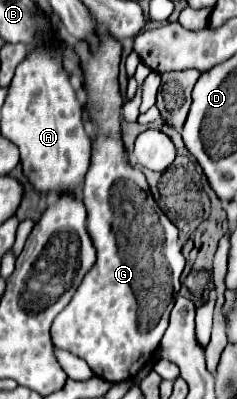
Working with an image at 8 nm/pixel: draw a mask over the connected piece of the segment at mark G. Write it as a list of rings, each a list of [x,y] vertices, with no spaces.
[[[97,25],[99,39],[95,51],[87,41],[75,43],[75,53],[79,55],[79,65],[83,73],[83,89],[87,91],[85,113],[93,125],[91,137],[91,165],[83,183],[83,203],[87,209],[87,231],[97,249],[97,261],[83,277],[69,305],[55,317],[51,325],[51,339],[57,347],[67,349],[69,353],[87,361],[95,377],[101,377],[109,383],[133,379],[143,365],[147,365],[167,329],[169,311],[173,309],[173,299],[179,293],[179,277],[185,267],[181,255],[181,245],[177,241],[177,227],[161,213],[157,201],[149,191],[149,185],[143,173],[127,163],[127,151],[121,139],[121,107],[123,97],[119,93],[119,63],[121,63],[121,43]]]

